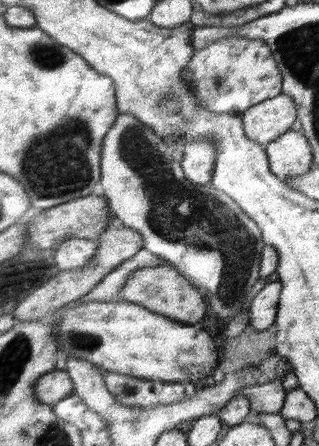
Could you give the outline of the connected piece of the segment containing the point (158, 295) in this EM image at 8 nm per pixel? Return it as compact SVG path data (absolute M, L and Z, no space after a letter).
M171 265L146 267L134 271L117 296L117 301L139 304L148 311L156 312L157 315L167 316L169 319L187 324L197 324L197 321L205 317L205 311L207 311L203 294L198 287Z

